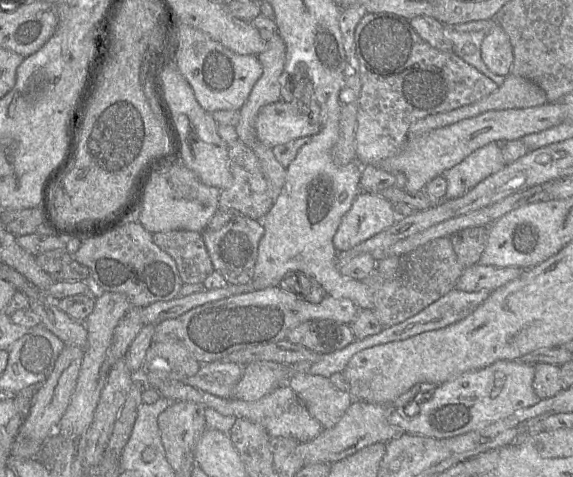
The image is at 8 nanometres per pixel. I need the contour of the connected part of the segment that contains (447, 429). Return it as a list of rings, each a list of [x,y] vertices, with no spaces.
[[[498,360],[477,370],[466,371],[436,386],[431,396],[419,404],[419,413],[405,419],[390,405],[388,421],[404,432],[443,439],[461,435],[530,407],[540,399],[533,389],[534,364]]]

